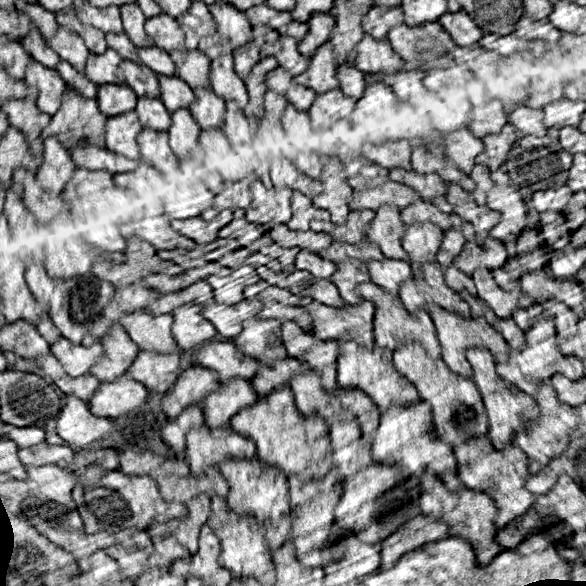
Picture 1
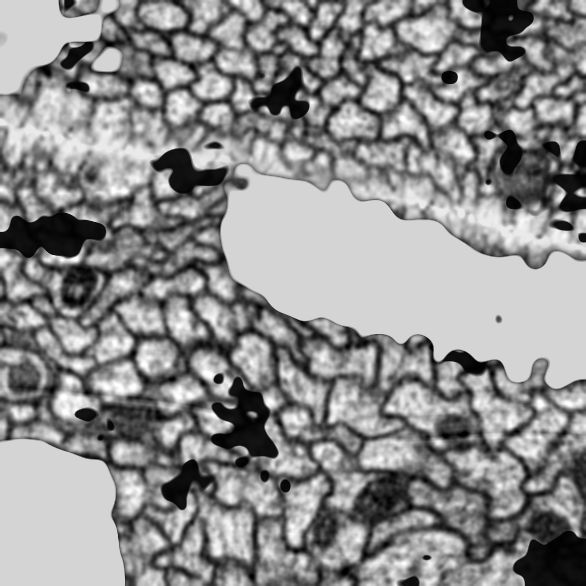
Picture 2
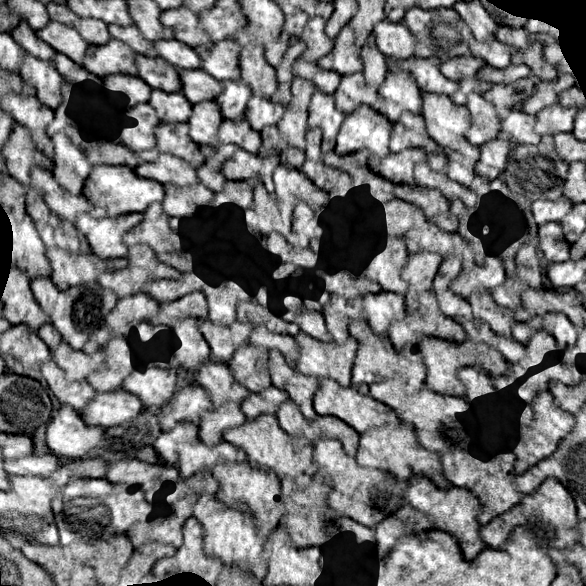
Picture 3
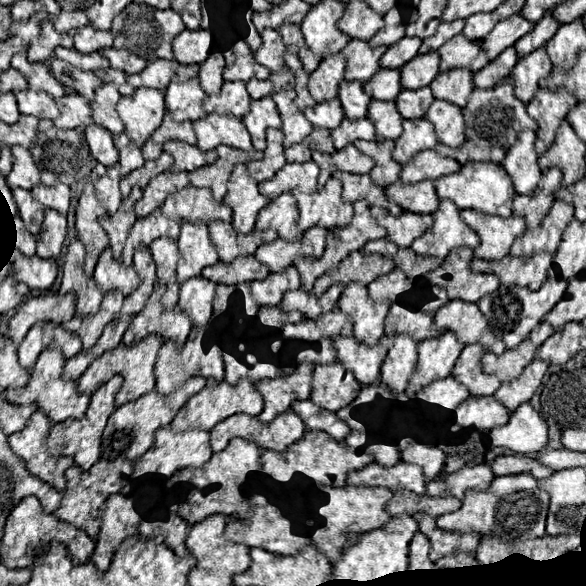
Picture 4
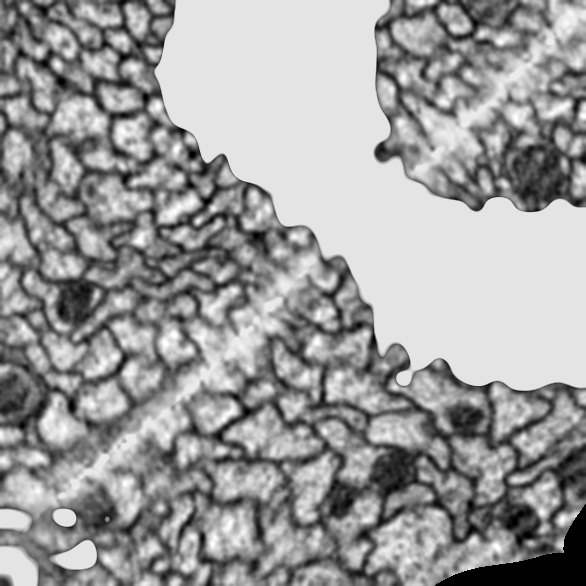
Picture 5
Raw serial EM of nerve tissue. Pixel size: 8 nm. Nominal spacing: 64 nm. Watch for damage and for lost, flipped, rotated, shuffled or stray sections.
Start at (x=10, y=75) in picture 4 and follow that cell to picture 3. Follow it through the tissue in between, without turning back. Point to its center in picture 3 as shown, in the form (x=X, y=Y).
(x=571, y=98)

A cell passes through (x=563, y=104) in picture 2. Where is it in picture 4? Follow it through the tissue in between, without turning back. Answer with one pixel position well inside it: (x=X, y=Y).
(x=38, y=105)

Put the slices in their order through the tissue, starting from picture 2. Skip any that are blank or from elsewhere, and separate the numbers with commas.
2, 5, 1, 3, 4

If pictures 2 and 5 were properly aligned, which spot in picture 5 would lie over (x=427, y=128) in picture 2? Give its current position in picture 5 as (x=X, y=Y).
(x=426, y=137)

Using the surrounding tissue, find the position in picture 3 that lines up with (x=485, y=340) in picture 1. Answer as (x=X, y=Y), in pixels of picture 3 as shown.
(x=478, y=356)

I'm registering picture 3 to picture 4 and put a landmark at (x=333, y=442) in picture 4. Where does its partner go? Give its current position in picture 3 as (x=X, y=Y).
(x=254, y=424)

